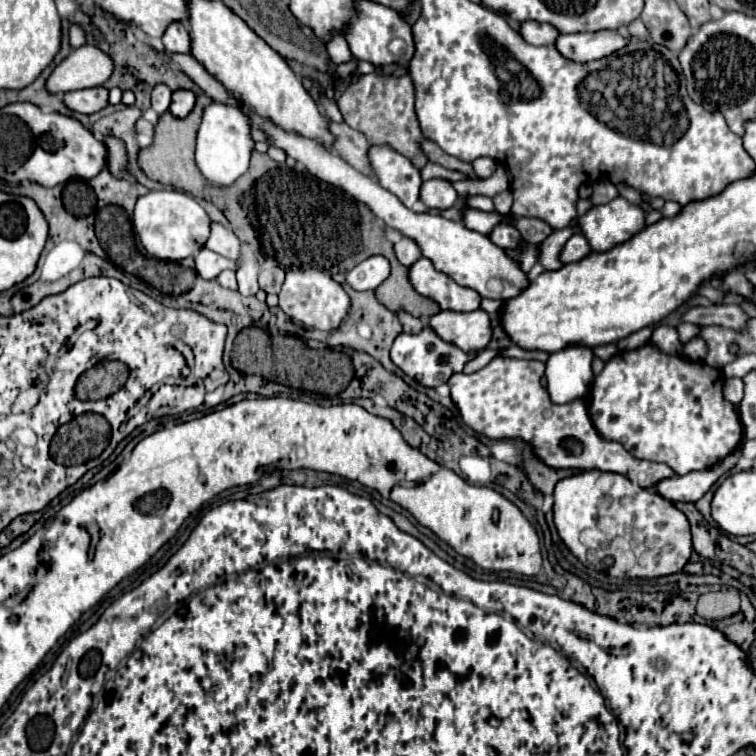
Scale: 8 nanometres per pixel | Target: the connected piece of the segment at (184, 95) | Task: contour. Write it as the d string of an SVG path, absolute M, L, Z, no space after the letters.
M174 91L172 103L170 103L170 113L178 119L184 119L194 109L194 101L196 101L196 95L192 91Z

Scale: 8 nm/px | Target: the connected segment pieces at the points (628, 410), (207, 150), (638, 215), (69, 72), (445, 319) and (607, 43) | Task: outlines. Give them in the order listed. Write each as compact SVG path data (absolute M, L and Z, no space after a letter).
M644 345L614 355L594 379L590 417L604 439L618 441L638 459L666 463L676 475L702 471L730 455L742 441L736 407L722 395L722 371Z
M212 103L204 109L202 125L198 129L196 143L196 165L214 189L230 187L240 175L248 171L250 157L254 151L254 139L250 135L252 121L242 107L232 107L226 103Z
M624 197L592 207L578 219L592 251L608 251L644 229L644 211Z
M82 45L64 57L50 77L46 89L50 93L68 93L102 85L112 75L112 59L94 45Z
M476 309L470 313L458 311L438 311L430 317L428 327L446 343L454 343L466 353L482 351L490 337L490 317L486 311Z
M598 31L598 33L572 33L558 35L556 49L562 57L576 63L590 63L602 59L622 49L628 43L624 33L618 31Z

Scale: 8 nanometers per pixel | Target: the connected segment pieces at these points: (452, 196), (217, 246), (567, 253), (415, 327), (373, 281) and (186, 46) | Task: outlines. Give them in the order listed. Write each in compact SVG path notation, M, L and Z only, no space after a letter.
M430 179L422 183L420 199L430 209L448 209L458 201L456 189L446 179Z
M212 223L212 233L210 233L210 239L208 239L206 247L212 249L214 253L222 255L222 257L228 257L228 259L236 259L240 255L238 237L230 229L226 229L218 223Z
M572 237L570 239L570 243L564 247L564 251L562 251L562 255L560 255L560 259L562 259L562 263L572 263L572 261L576 261L576 259L580 259L580 257L584 257L590 249L588 249L588 243L584 241L584 245L582 245L582 249L578 251L578 247L574 247L576 243L574 241L578 241L580 237Z
M398 313L398 317L400 317L400 321L402 321L402 327L404 327L404 333L412 333L412 335L418 335L422 329L424 329L424 323L420 321L420 319L416 319L416 317L412 317L412 315L408 315L408 313Z
M376 255L376 257L368 257L366 261L358 263L350 270L346 275L346 283L356 291L372 291L382 281L386 281L388 275L390 275L388 259Z
M172 23L164 37L162 37L162 43L164 43L164 51L166 53L184 53L184 55L190 55L190 31L188 31L188 25L184 23Z

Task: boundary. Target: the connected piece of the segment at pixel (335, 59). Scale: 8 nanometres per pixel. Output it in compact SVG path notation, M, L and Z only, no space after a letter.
M332 35L332 41L328 43L328 55L332 59L332 63L340 65L340 63L348 63L352 61L352 53L350 53L350 47L346 43L346 39L342 35Z

